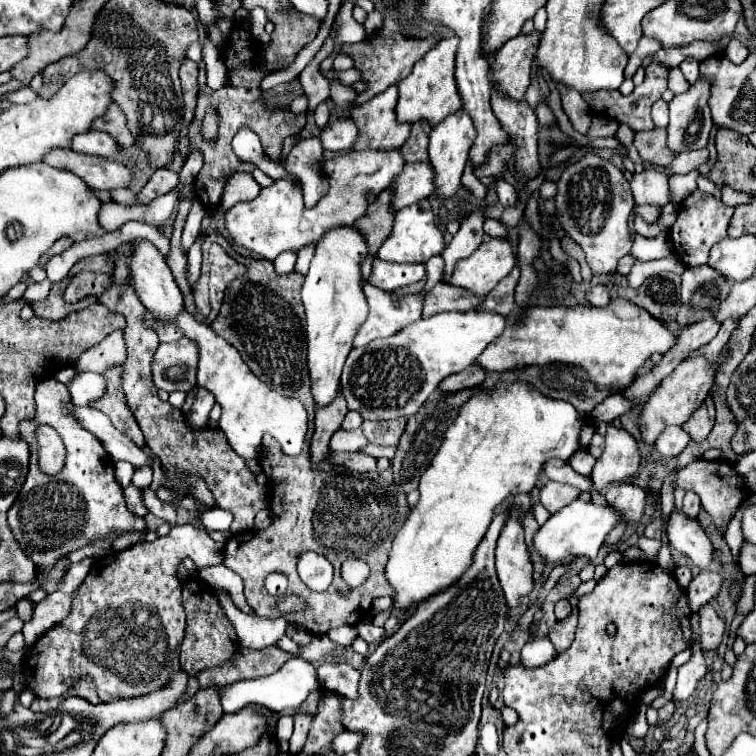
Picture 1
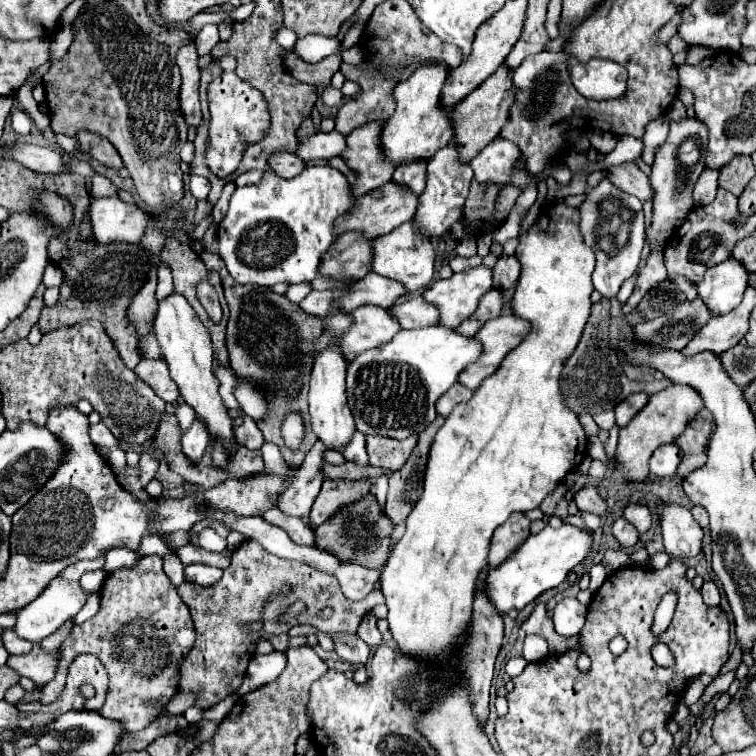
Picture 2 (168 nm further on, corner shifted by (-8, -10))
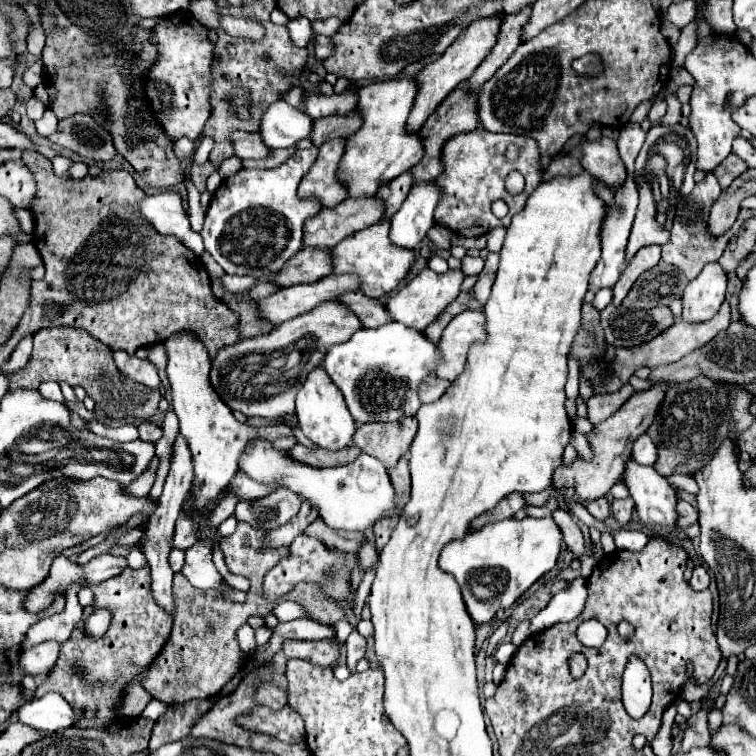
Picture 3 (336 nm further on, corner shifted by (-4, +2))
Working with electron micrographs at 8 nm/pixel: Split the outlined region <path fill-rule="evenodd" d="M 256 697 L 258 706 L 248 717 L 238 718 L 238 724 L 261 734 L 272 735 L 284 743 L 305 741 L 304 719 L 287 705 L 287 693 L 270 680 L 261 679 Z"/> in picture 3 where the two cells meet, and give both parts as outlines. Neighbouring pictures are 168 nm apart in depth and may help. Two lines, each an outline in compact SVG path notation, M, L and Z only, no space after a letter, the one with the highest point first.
M261 679L256 692L258 705L266 706L273 710L280 710L287 705L287 693L278 689L275 683L268 679Z
M258 705L248 717L238 718L237 722L249 730L272 735L284 743L299 744L305 741L304 719L289 705L280 710Z

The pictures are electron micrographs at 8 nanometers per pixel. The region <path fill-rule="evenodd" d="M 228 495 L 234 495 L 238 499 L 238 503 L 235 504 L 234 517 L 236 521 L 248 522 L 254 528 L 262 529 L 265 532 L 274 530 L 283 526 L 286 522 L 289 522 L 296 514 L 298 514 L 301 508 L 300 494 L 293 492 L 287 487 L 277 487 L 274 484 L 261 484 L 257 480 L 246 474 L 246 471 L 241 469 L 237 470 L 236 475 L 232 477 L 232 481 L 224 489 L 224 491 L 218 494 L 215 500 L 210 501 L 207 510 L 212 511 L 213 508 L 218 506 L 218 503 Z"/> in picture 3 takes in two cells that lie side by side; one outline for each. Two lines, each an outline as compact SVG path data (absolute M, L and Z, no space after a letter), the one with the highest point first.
M239 469L236 475L232 477L232 481L230 481L227 488L220 492L215 500L210 501L207 510L212 511L212 509L216 508L218 503L228 495L234 495L238 501L250 501L264 498L264 496L271 494L271 492L276 489L277 485L258 483L257 480L248 476L246 471Z
M277 487L271 494L258 500L239 500L235 504L236 521L248 522L254 528L265 532L274 530L289 522L301 508L300 494L287 487Z

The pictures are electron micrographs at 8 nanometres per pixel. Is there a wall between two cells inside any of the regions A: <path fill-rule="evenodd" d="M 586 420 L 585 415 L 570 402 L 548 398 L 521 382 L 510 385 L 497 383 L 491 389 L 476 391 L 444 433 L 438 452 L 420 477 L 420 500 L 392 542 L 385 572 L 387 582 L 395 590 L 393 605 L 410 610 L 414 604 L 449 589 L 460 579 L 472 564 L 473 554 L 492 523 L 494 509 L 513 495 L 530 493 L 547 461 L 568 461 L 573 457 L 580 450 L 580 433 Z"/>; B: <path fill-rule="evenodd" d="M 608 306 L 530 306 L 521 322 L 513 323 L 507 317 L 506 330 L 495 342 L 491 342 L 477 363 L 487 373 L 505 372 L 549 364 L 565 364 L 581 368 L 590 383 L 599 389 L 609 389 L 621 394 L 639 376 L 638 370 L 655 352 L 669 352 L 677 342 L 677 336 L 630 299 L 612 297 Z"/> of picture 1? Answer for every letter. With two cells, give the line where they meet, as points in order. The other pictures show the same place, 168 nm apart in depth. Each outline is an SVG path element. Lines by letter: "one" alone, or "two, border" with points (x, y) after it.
A: one
B: one

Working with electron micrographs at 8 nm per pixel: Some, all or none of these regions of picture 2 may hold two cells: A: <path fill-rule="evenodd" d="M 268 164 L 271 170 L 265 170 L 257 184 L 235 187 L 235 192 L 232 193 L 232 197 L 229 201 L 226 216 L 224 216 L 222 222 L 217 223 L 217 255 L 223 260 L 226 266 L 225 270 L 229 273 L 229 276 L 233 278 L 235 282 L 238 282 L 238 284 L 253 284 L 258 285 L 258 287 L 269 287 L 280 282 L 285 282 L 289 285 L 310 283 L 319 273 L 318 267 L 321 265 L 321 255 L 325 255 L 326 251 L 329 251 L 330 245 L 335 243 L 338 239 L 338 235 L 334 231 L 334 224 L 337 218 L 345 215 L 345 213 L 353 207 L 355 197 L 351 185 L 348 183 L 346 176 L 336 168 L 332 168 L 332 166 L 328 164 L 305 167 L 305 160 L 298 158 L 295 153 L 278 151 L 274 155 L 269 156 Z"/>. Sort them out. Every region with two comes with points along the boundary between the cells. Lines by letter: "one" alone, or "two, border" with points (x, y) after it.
A: two, border (304, 166), (296, 175), (289, 178), (281, 177), (270, 170)

